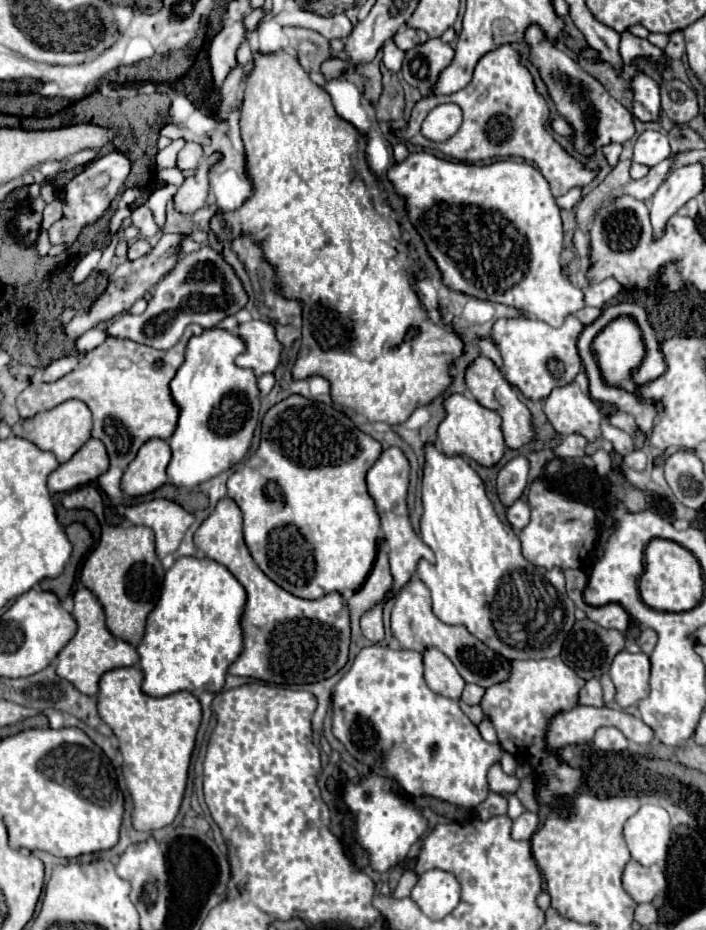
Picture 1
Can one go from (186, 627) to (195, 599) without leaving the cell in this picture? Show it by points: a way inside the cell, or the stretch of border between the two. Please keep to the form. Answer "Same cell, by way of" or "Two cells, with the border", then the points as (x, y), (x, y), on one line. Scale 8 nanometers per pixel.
Same cell, by way of (192, 613)

